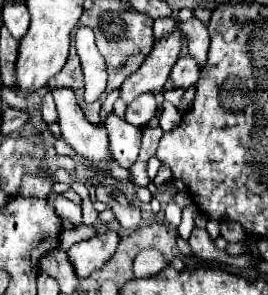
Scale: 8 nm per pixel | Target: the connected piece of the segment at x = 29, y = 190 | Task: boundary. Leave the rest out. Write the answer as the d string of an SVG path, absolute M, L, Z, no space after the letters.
M23 176L17 194L19 196L47 196L49 190L51 190L49 180L41 180L37 176Z

